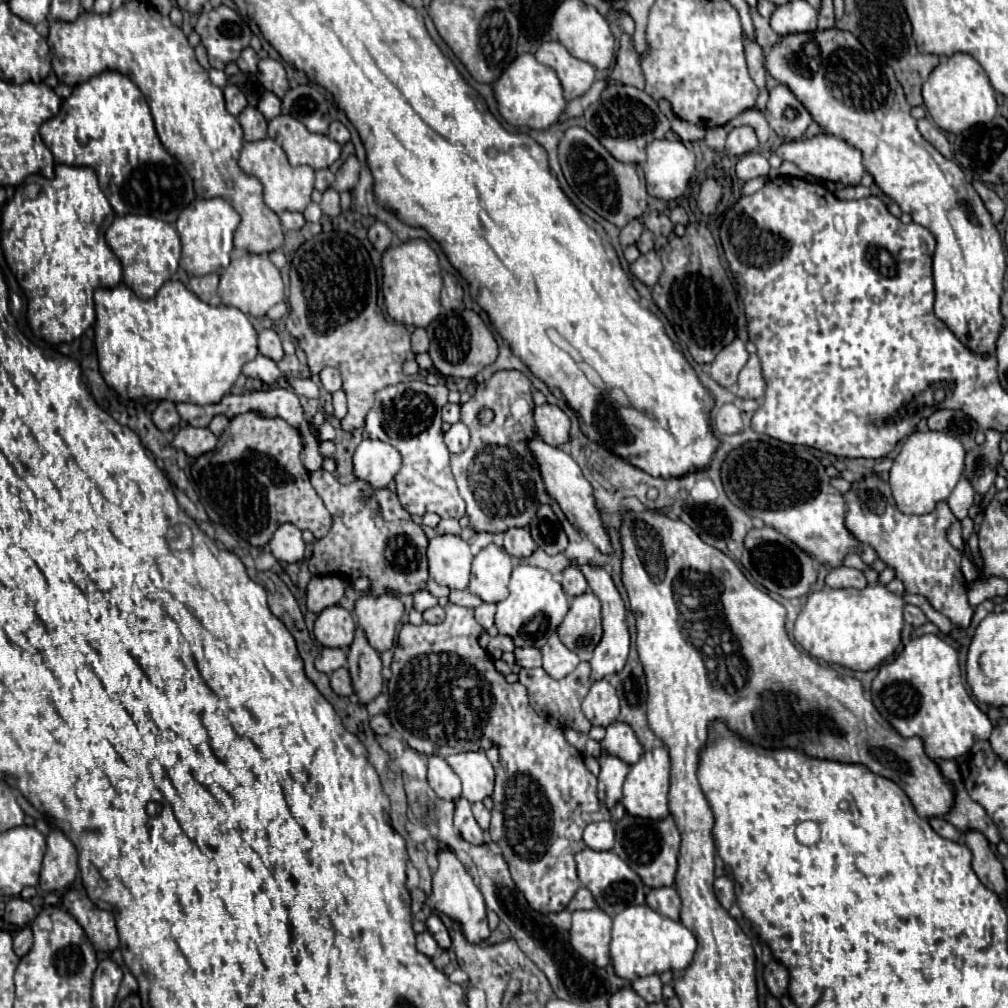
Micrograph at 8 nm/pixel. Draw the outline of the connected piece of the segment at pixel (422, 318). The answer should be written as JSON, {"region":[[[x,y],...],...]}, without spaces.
{"region":[[[412,238],[398,246],[390,246],[382,254],[382,270],[384,270],[384,302],[388,314],[406,326],[428,326],[440,312],[440,290],[442,290],[442,274],[436,252],[422,238]]]}

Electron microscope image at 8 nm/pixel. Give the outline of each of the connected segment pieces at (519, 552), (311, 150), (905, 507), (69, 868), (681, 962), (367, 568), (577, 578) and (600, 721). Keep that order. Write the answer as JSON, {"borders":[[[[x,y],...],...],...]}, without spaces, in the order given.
{"borders":[[[[508,528],[504,534],[504,550],[514,558],[520,560],[528,554],[532,554],[536,548],[530,530],[528,528]]],[[[276,116],[268,122],[268,138],[278,142],[292,166],[306,164],[314,170],[330,168],[342,156],[342,146],[326,134],[314,134],[292,116]]],[[[920,432],[910,434],[890,468],[890,486],[894,500],[904,514],[928,514],[938,502],[948,500],[954,486],[962,478],[966,452],[962,442],[944,432]]],[[[50,826],[46,844],[48,850],[40,870],[40,886],[46,892],[62,892],[76,878],[78,854],[72,840],[54,826]]],[[[646,904],[628,906],[614,916],[610,958],[616,976],[628,982],[650,974],[662,974],[666,970],[684,970],[692,962],[694,950],[696,938],[686,926],[654,912]]],[[[319,469],[310,474],[312,486],[316,488],[318,496],[324,500],[328,512],[332,514],[332,528],[328,536],[320,538],[314,546],[314,554],[308,562],[308,568],[312,574],[342,574],[346,578],[360,578],[368,576],[372,580],[370,594],[384,594],[384,592],[396,592],[396,594],[414,594],[418,590],[426,588],[428,580],[428,560],[426,560],[426,546],[428,538],[424,530],[412,522],[410,514],[404,512],[400,506],[396,494],[388,488],[374,488],[366,480],[354,480],[348,486],[334,484],[333,474]]],[[[568,566],[562,572],[562,588],[570,598],[576,598],[576,596],[588,592],[588,582],[586,582],[584,574],[576,566]]],[[[604,678],[604,680],[596,680],[584,702],[582,702],[582,712],[584,716],[592,722],[592,726],[610,726],[612,722],[616,722],[620,714],[620,699],[614,686]]]]}

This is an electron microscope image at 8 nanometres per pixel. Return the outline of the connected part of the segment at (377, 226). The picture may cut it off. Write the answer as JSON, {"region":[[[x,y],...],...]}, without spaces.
{"region":[[[376,220],[376,222],[368,228],[368,238],[370,238],[370,242],[374,244],[374,248],[376,248],[378,252],[384,252],[384,250],[392,244],[392,230],[390,230],[384,222]]]}

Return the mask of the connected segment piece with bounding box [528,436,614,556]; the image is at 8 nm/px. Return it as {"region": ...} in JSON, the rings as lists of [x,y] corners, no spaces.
{"region":[[[538,436],[532,438],[528,442],[528,448],[532,450],[532,454],[536,456],[536,462],[540,464],[540,472],[542,472],[542,480],[546,484],[546,490],[548,494],[560,504],[562,512],[566,514],[568,522],[580,530],[592,544],[598,552],[606,554],[606,556],[612,556],[614,554],[614,546],[612,546],[612,540],[610,540],[610,534],[608,534],[608,528],[604,526],[602,518],[600,518],[600,510],[596,506],[596,498],[594,498],[594,488],[592,484],[584,478],[580,466],[572,460],[570,454],[562,452],[560,448],[554,448],[550,444],[544,444],[544,440],[540,440]]]}

